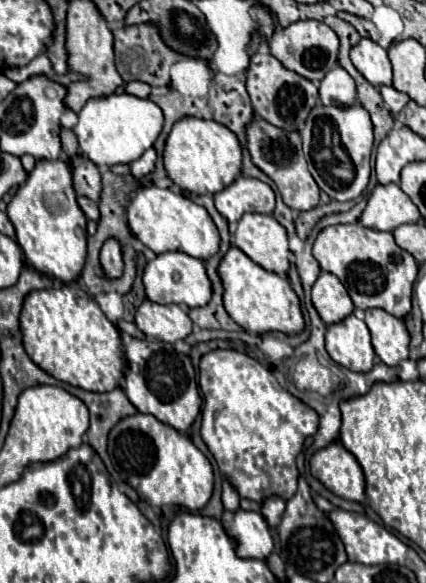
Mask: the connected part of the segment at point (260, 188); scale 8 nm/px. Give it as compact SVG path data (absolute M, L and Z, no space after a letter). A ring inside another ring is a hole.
M239 176L225 190L215 194L215 208L227 218L229 226L235 226L245 212L271 214L275 208L275 194L265 182Z

